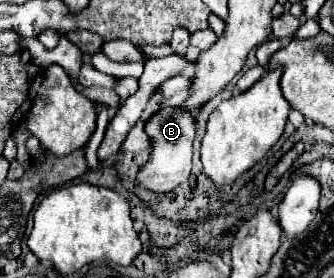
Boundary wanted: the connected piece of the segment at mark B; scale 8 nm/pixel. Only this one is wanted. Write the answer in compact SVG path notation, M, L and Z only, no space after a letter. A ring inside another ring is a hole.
M164 106L144 124L152 146L148 162L138 170L138 182L152 192L172 192L176 186L184 184L192 172L192 142L196 136L196 116L190 110Z

